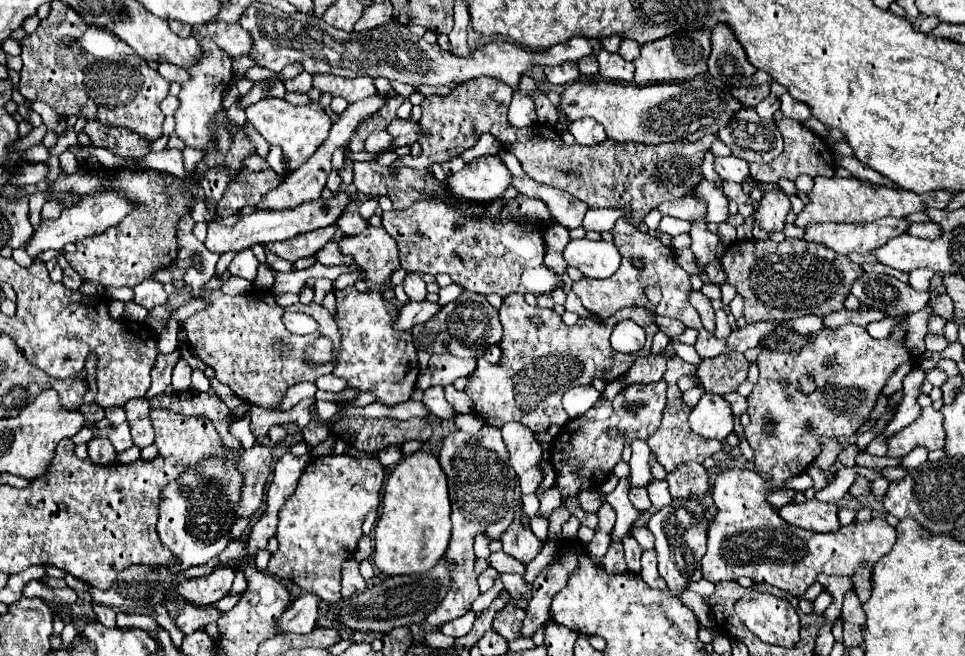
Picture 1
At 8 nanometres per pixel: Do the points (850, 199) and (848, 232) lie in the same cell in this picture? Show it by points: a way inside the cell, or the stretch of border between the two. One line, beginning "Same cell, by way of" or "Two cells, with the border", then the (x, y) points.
Two cells, with the border (805, 228), (811, 226), (812, 224), (821, 224), (828, 222), (875, 222), (879, 219), (882, 219), (883, 217), (888, 216), (896, 218), (905, 218)

